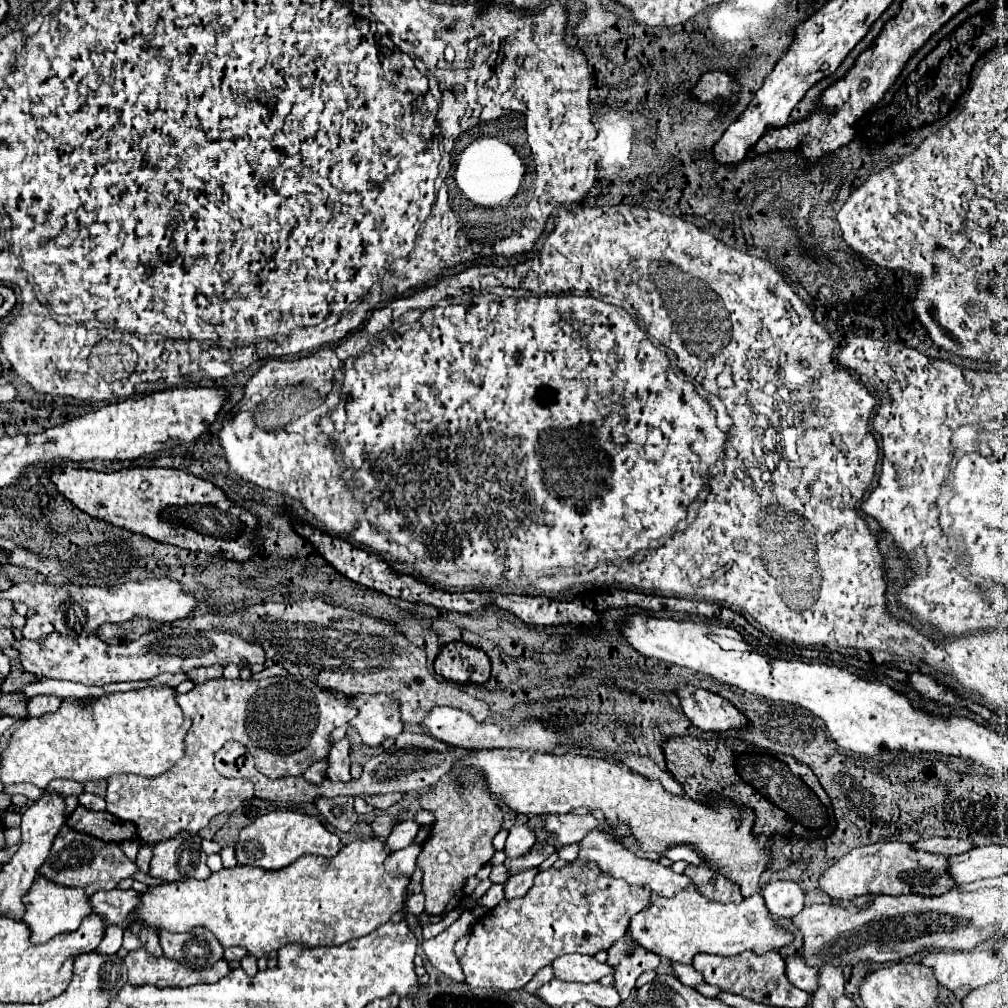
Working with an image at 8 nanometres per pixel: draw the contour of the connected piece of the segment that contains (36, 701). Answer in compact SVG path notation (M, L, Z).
M34 696L30 700L30 716L46 716L46 712L56 712L60 700L56 696Z

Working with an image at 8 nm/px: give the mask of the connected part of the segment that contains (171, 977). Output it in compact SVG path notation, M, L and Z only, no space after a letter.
M144 948L128 952L124 962L128 966L128 982L134 986L154 984L158 988L166 988L196 982L218 982L222 976L226 976L226 972L230 972L226 960L218 960L218 964L206 970L190 970L184 964L166 960L164 956L154 958Z

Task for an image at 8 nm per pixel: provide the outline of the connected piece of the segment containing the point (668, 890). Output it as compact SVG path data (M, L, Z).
M590 830L586 834L584 840L578 842L578 858L584 862L592 862L598 866L598 870L602 874L608 874L612 878L622 878L628 884L638 884L638 886L650 886L650 890L658 896L676 896L682 888L686 888L690 884L690 878L684 874L676 874L672 868L662 866L660 862L652 862L646 858L638 858L632 852L628 852L626 848L622 848L614 838L608 838L604 832L600 830Z

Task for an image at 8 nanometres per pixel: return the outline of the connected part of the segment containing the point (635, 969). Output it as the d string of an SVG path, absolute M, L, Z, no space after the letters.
M624 936L608 950L608 964L614 968L612 986L616 988L620 998L626 1000L634 990L636 978L646 970L658 968L660 956L654 956L654 952L646 952L644 948L630 944L630 940L626 940Z

